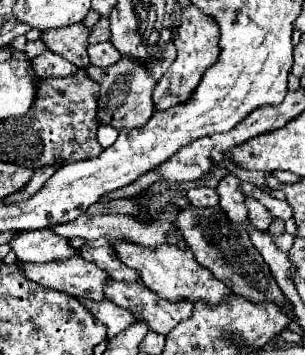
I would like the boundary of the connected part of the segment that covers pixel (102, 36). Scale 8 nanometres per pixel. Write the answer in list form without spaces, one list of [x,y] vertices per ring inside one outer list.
[[[101,17],[95,27],[91,29],[89,35],[89,43],[99,43],[99,41],[109,41],[111,39],[111,31],[109,31],[109,17]]]

